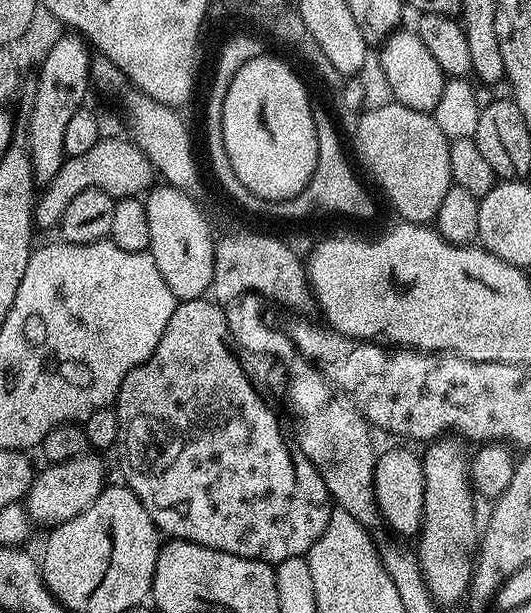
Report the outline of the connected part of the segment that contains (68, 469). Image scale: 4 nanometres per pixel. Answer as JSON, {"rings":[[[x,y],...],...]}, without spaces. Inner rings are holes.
{"rings":[[[86,453],[71,461],[42,466],[42,471],[40,468],[34,474],[31,489],[23,500],[29,520],[38,528],[52,529],[63,521],[71,521],[71,517],[79,517],[107,486],[105,463],[101,459],[104,458],[100,454]]]}

